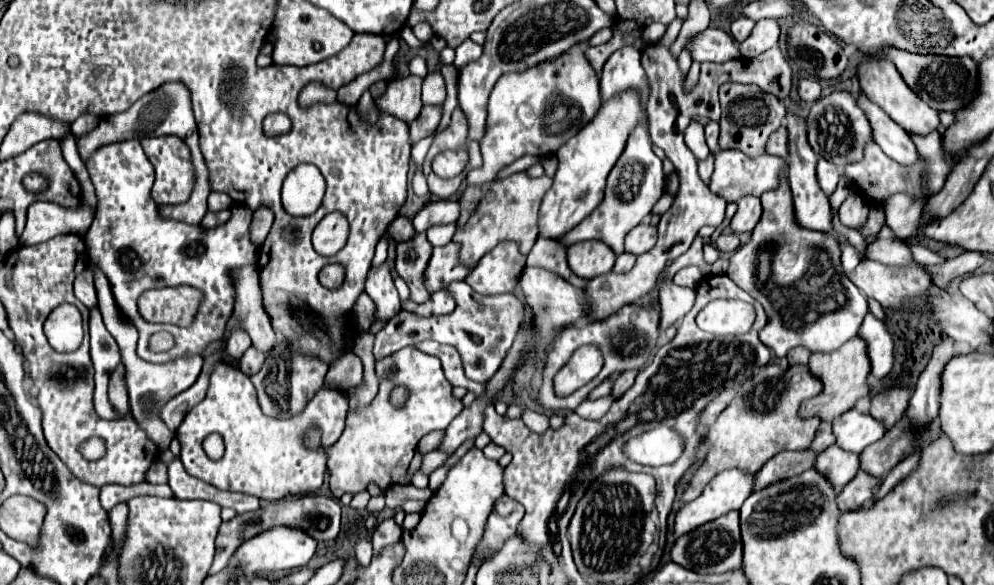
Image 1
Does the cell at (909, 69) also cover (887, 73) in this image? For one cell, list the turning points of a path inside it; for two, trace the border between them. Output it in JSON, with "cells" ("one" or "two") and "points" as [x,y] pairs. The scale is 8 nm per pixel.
{"cells":"two","points":[[884,55],[897,67],[899,74],[909,85],[909,88],[923,102],[926,102],[932,109],[940,113]]}

